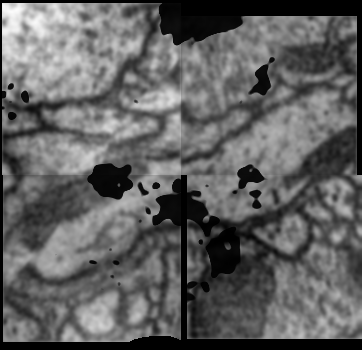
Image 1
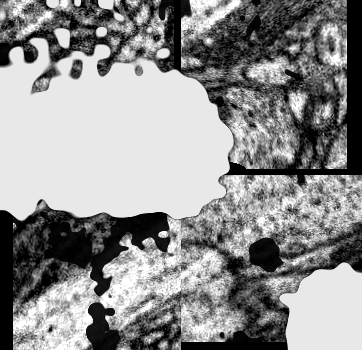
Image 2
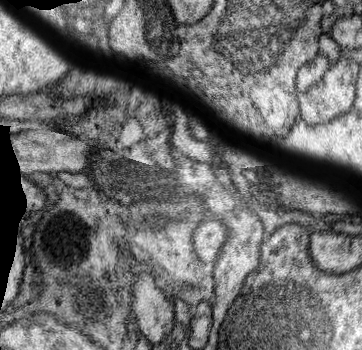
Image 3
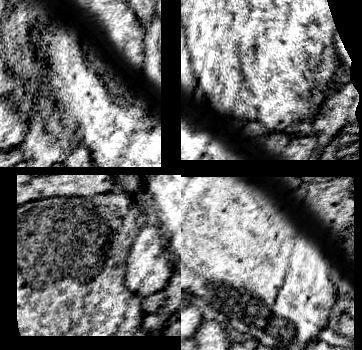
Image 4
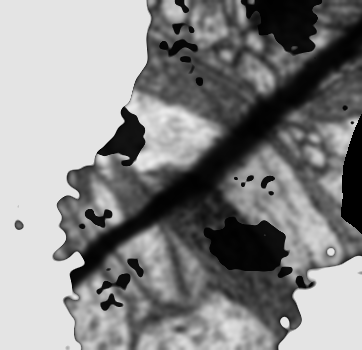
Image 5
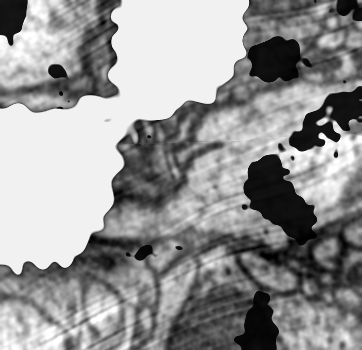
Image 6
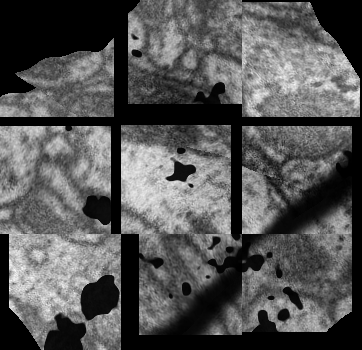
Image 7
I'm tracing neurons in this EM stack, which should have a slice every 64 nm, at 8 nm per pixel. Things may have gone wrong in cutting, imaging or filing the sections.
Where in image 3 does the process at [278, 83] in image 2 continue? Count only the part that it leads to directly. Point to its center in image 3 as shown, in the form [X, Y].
[337, 255]

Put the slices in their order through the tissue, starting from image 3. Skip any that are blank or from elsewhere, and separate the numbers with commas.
3, 6, 4, 1, 7, 5, 2

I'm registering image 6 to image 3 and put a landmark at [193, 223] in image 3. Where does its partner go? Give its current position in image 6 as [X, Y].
[143, 234]

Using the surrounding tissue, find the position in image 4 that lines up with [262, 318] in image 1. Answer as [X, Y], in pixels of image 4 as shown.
[58, 275]

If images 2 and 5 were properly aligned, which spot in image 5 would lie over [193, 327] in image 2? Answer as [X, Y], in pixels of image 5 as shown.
[228, 329]

